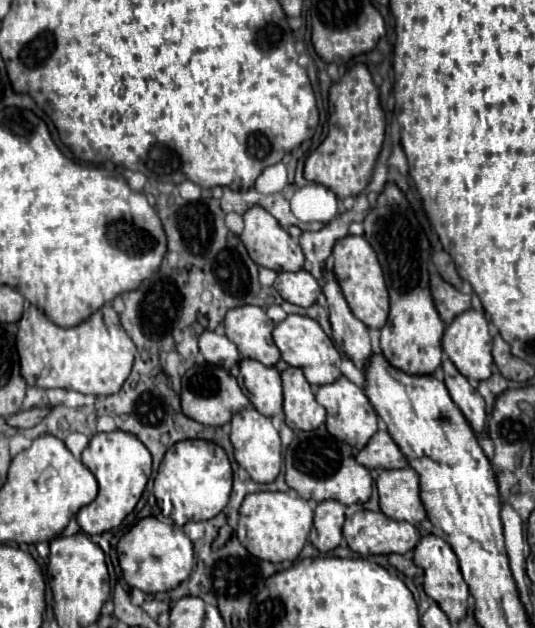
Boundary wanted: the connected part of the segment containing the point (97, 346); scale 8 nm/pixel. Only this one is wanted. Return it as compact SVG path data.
M110 304L74 328L60 328L50 322L36 306L30 306L18 322L16 348L26 384L76 390L94 396L116 394L130 376L136 354L134 342L124 332L120 316Z

